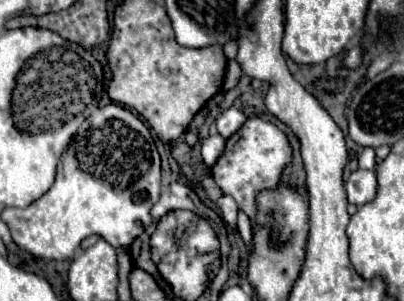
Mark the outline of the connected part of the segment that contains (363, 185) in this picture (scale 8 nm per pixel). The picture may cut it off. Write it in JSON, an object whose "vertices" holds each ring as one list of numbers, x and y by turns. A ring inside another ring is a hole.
{"vertices":[[356,169,356,171,352,171,352,175,346,181,348,201,358,207,372,201,372,197,376,197,376,189,378,189,378,183,376,183,374,171]]}

